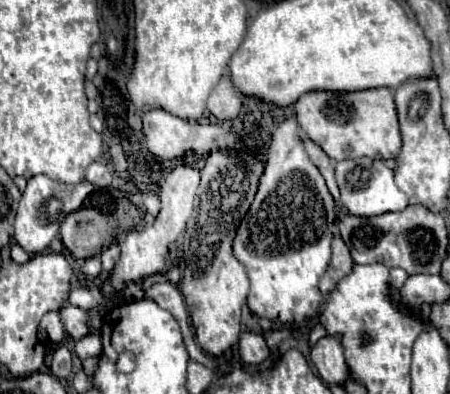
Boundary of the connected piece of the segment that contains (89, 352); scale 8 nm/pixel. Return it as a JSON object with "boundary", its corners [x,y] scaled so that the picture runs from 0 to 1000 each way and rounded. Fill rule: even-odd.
{"boundary":[[[191,850],[169,871],[169,901],[178,911],[222,901],[227,896],[227,860],[218,850]]]}

